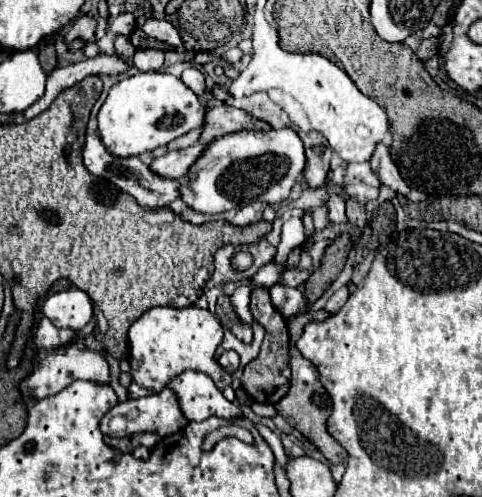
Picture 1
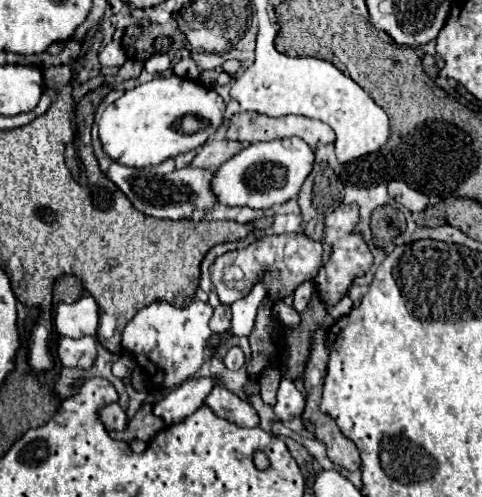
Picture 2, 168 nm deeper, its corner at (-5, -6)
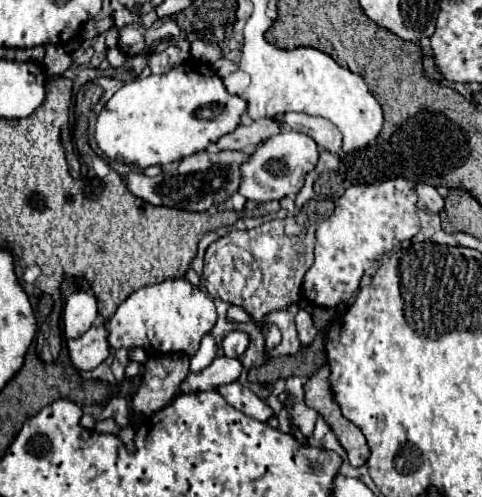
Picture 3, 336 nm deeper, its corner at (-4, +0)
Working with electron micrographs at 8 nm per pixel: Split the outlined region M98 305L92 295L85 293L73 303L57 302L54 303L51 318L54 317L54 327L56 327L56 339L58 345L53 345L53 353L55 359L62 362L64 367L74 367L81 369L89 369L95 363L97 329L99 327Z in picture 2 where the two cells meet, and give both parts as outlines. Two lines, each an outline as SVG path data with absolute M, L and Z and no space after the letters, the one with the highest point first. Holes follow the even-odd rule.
M85 293L73 303L54 303L51 318L54 317L56 335L78 339L96 337L99 327L98 305L92 295Z
M58 336L58 345L53 345L55 359L64 367L89 369L95 363L97 339L91 336L72 339Z

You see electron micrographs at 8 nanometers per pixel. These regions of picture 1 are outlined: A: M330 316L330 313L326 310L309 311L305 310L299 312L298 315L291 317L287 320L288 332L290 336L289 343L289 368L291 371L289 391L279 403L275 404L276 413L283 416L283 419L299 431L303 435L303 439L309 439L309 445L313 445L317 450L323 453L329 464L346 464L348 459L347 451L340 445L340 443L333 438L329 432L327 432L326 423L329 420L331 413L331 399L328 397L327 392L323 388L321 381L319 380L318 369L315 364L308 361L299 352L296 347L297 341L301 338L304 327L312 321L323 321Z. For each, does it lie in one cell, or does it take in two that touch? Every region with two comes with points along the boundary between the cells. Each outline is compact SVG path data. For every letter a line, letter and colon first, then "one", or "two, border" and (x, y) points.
A: one

